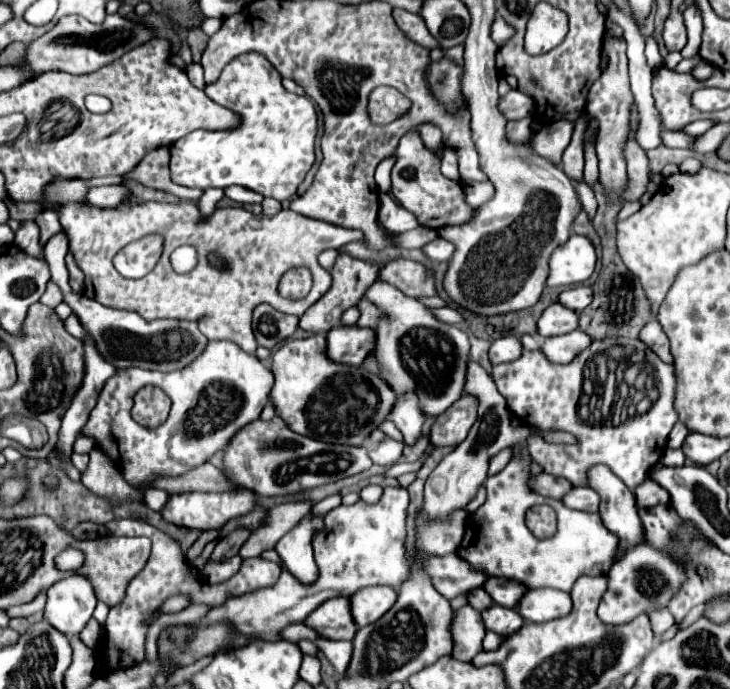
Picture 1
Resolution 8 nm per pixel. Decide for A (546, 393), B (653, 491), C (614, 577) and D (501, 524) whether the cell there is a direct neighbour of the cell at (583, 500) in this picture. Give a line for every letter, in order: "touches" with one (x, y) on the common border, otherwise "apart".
A: touches (580, 485)
B: apart
C: apart
D: touches (577, 509)

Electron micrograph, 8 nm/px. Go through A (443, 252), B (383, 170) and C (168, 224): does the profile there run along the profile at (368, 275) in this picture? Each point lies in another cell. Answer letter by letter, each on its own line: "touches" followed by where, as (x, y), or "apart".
A: apart
B: apart
C: touches (321, 295)

